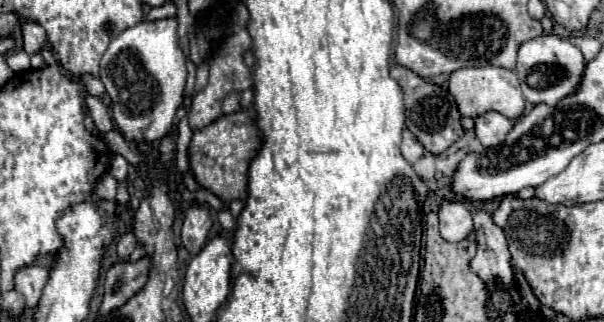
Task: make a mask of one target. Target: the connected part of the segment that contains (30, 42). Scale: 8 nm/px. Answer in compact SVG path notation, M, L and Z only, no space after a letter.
M23 22L23 48L29 56L37 54L43 48L51 48L45 36L45 30L39 24L31 24L31 22Z

